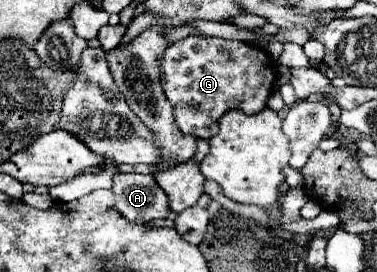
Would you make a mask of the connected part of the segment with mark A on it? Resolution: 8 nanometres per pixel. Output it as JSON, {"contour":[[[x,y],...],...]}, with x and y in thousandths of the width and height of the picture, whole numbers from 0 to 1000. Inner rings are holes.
{"contour":[[[305,636],[294,702],[305,717],[305,776],[337,813],[395,820],[448,790],[443,717],[406,643]]]}

